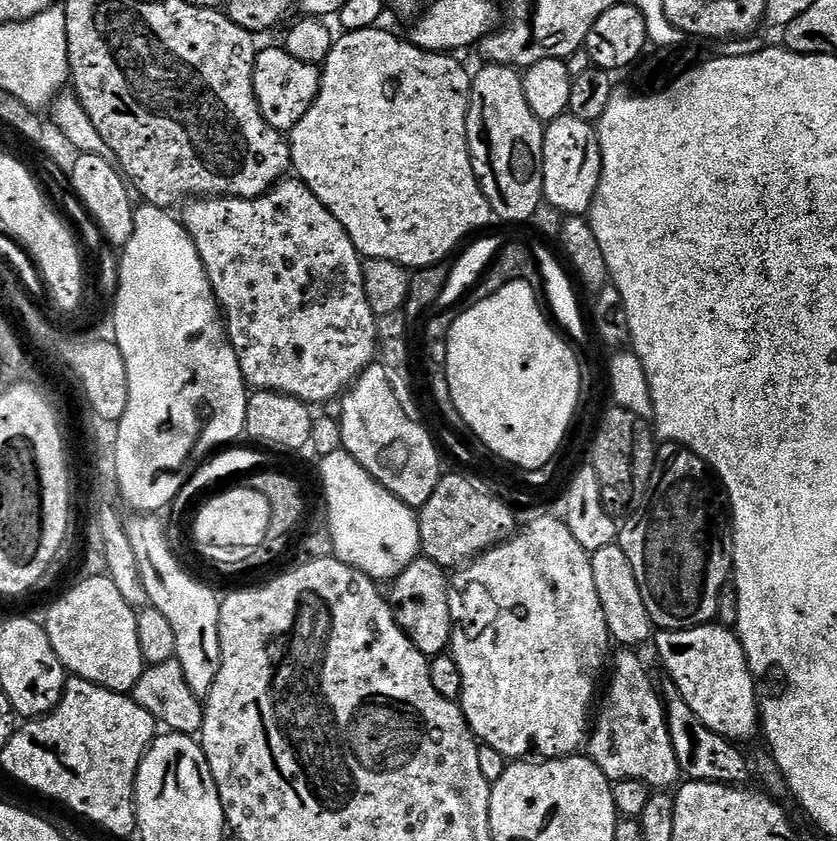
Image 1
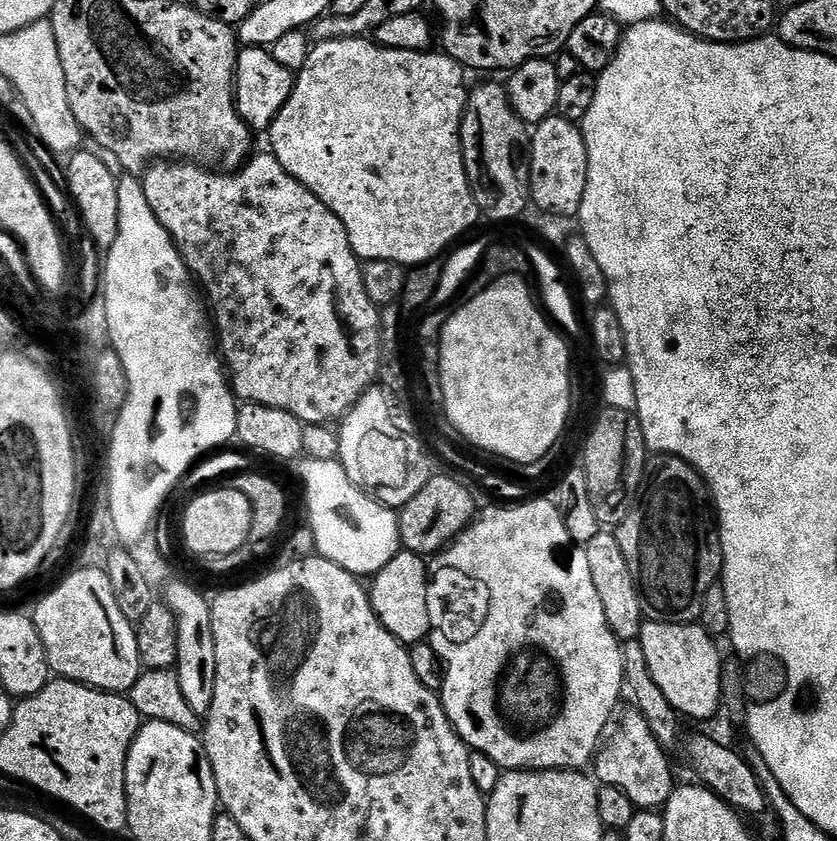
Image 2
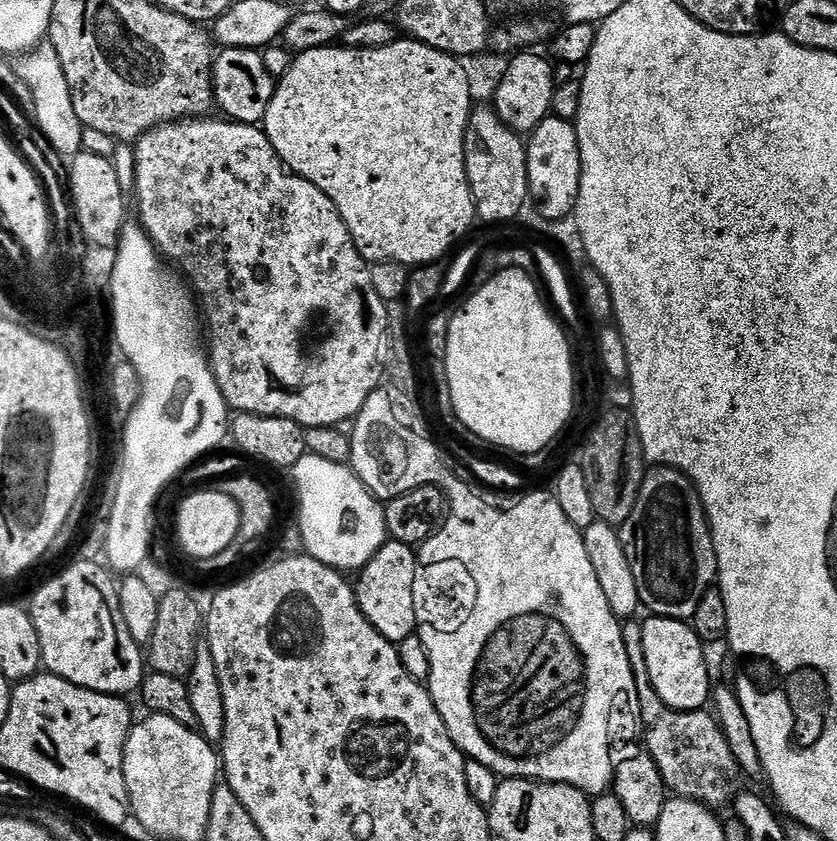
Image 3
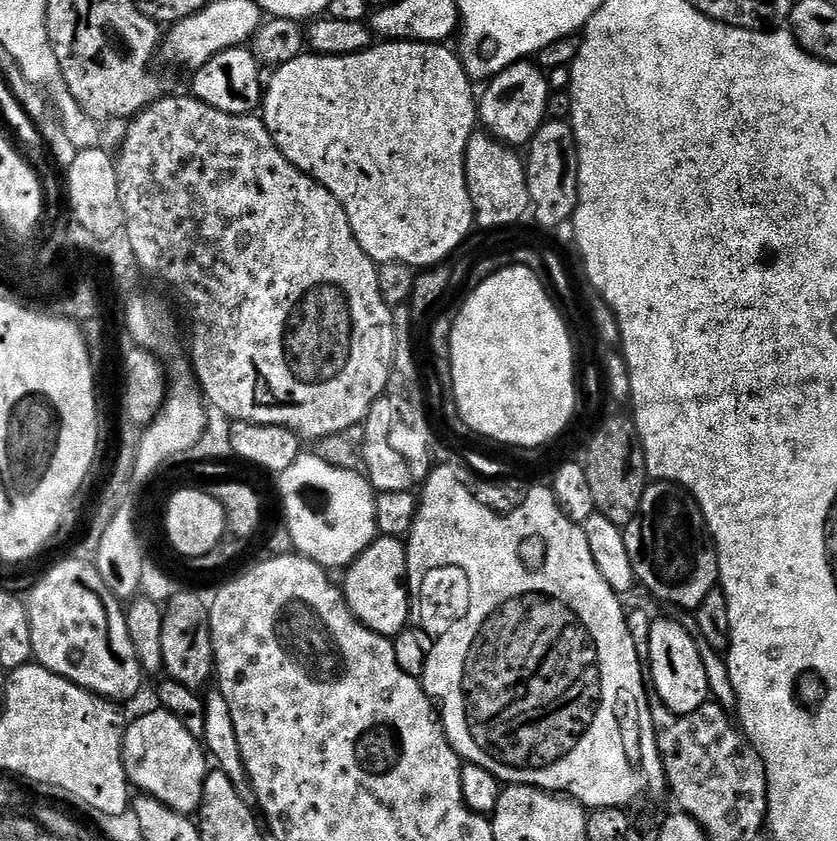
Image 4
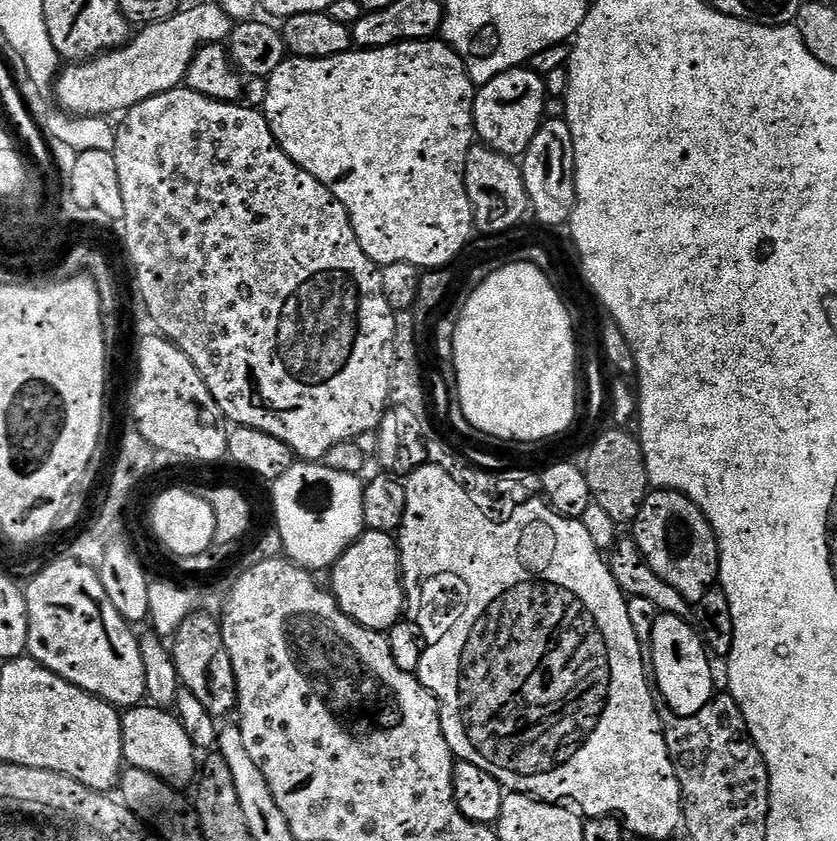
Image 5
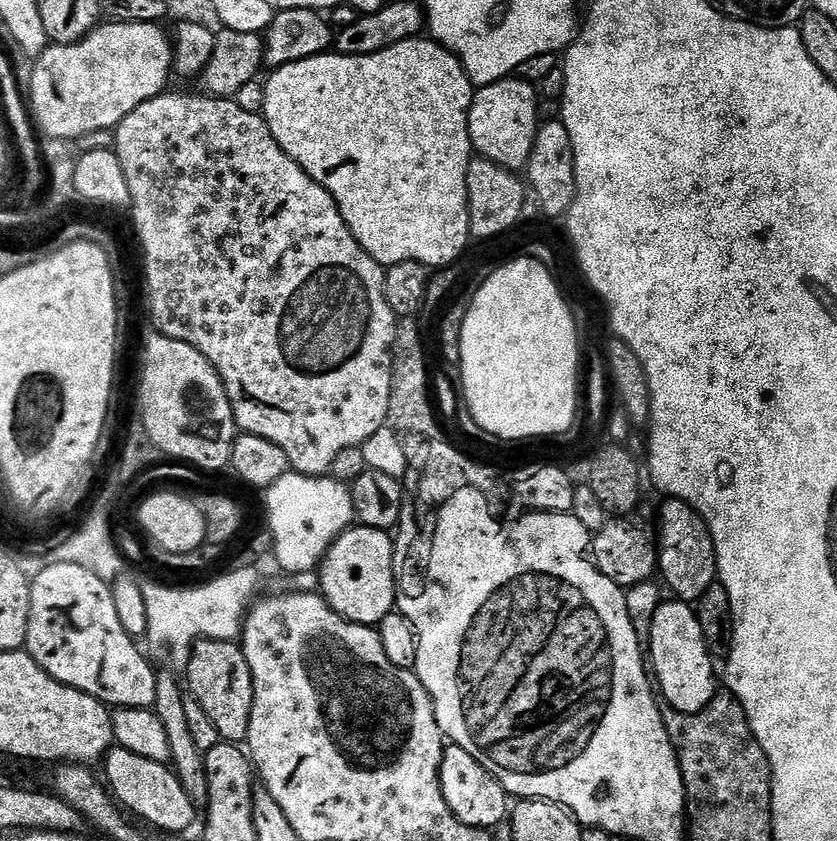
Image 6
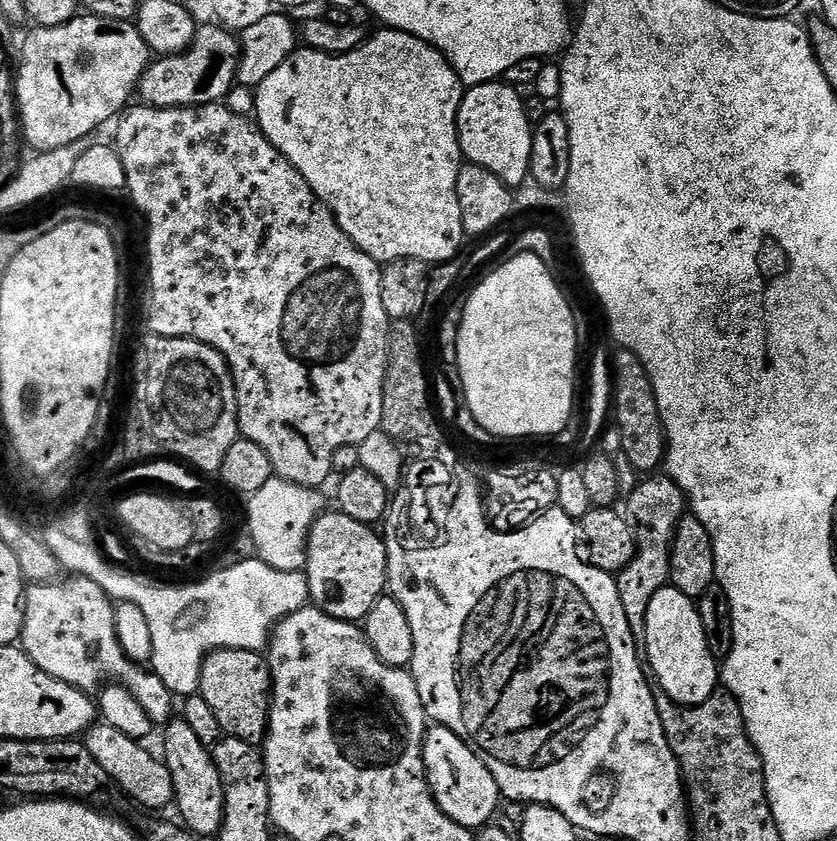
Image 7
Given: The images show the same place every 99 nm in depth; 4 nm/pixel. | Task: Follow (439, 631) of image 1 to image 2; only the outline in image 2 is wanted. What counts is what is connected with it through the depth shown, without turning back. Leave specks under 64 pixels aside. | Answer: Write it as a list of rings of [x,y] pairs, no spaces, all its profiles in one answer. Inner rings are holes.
[[[401,550],[394,558],[390,558],[390,562],[386,562],[383,570],[371,577],[370,595],[374,614],[382,622],[382,626],[390,630],[390,634],[394,634],[394,638],[398,638],[405,646],[419,644],[429,635],[430,616],[426,610],[429,575],[425,557]]]

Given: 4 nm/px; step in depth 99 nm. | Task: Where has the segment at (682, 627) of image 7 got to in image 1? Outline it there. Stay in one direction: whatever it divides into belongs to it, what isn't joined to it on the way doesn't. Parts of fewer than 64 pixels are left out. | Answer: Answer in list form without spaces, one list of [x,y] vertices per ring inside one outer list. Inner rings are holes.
[[[709,622],[706,624],[700,624],[696,628],[677,628],[675,630],[660,630],[655,633],[654,645],[656,644],[656,652],[660,655],[660,660],[664,663],[667,679],[674,682],[674,686],[678,688],[682,694],[682,698],[686,702],[686,706],[690,706],[690,710],[694,710],[694,714],[697,718],[703,722],[710,730],[714,730],[714,734],[724,737],[725,740],[731,740],[733,742],[741,742],[740,740],[748,740],[752,735],[757,735],[758,729],[761,727],[760,722],[760,708],[758,707],[758,700],[756,704],[756,684],[752,672],[748,669],[748,660],[744,657],[744,651],[740,645],[740,639],[736,637],[735,631],[729,630],[728,632],[724,628],[719,628],[719,623]]]

